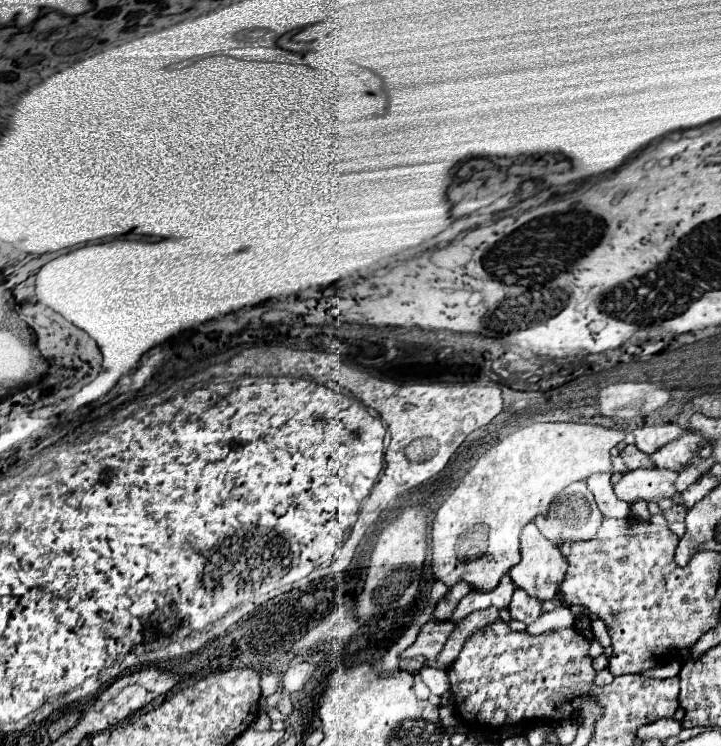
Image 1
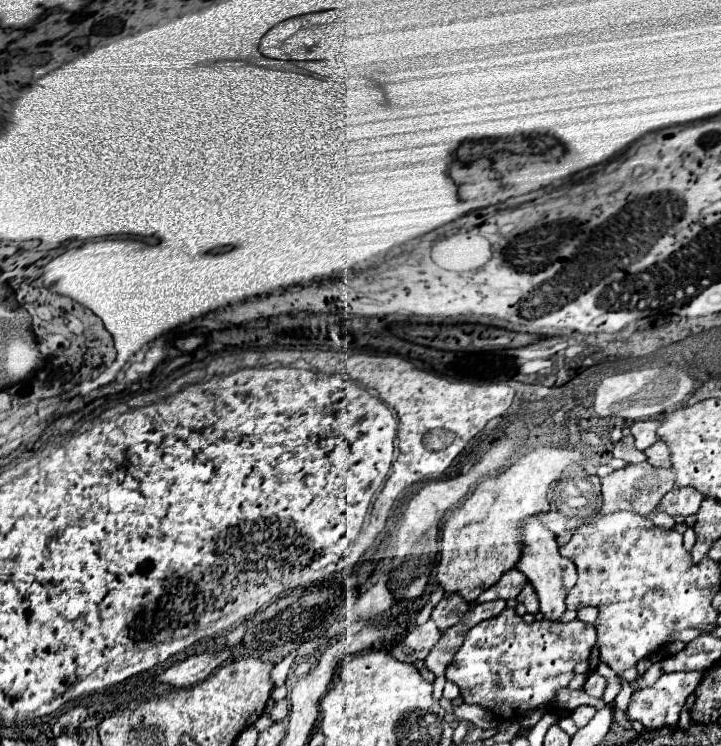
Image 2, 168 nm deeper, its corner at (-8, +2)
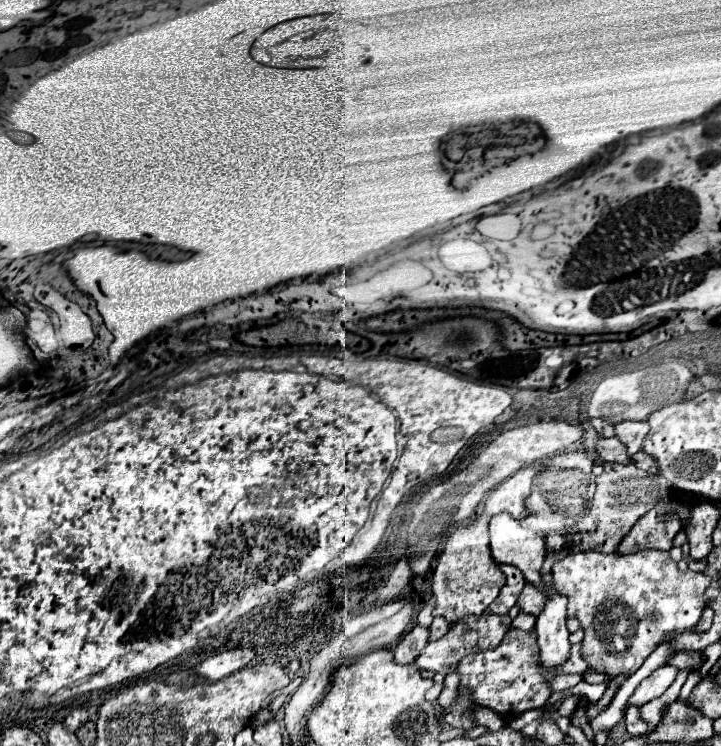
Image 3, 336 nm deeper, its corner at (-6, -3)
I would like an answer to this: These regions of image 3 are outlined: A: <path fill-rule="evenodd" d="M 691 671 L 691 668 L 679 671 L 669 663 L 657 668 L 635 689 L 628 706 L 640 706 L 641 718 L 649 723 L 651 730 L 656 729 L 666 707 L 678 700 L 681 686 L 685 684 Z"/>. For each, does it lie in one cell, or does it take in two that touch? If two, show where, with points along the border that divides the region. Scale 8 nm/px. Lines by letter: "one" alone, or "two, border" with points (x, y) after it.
A: two, border (680, 671), (674, 677), (672, 683), (660, 695), (646, 701), (640, 707)

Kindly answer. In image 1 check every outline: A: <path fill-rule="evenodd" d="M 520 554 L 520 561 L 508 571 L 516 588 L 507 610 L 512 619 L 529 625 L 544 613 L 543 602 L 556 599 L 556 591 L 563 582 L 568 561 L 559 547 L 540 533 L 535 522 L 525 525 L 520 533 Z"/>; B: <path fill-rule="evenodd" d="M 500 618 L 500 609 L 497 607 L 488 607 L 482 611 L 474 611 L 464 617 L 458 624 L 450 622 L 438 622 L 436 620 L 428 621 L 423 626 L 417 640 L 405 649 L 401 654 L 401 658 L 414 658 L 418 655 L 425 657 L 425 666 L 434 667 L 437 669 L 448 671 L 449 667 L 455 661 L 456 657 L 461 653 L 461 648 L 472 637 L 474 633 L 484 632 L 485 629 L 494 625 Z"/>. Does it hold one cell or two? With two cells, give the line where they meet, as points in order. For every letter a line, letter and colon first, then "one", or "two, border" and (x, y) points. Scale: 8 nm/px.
A: two, border (516, 588), (525, 590), (532, 596), (537, 596), (542, 602)
B: two, border (457, 624), (455, 630), (444, 642), (440, 653), (434, 659), (426, 660)

